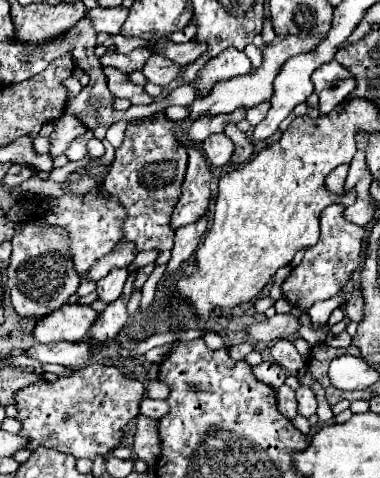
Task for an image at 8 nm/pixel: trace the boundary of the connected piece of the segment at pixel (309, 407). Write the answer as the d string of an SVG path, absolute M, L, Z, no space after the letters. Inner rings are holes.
M300 386L296 390L296 398L298 398L298 414L302 414L306 418L310 418L312 414L316 414L318 402L316 402L314 392L308 386Z

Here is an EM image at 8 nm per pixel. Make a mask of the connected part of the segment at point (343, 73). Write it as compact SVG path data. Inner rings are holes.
M336 60L318 68L312 74L312 82L314 82L314 92L318 94L320 102L318 110L322 116L332 112L356 88L354 76L346 68L342 68Z

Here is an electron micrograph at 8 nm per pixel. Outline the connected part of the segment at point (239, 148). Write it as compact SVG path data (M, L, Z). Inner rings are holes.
M226 124L224 132L226 132L226 136L228 136L228 138L234 142L234 146L236 146L236 150L234 150L234 154L232 154L232 162L234 162L234 164L244 164L244 162L248 162L248 160L252 158L252 154L254 154L254 146L252 146L250 138L248 138L244 132L240 132L240 130L236 128L236 124Z

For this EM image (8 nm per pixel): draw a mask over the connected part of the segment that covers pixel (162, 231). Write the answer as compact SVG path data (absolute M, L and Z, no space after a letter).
M160 116L132 120L128 124L124 142L120 148L116 148L116 158L106 176L106 182L102 184L102 190L120 198L128 210L128 218L124 222L124 240L134 242L138 252L172 248L174 230L170 228L170 216L180 198L186 164L186 146L178 142L174 120Z

